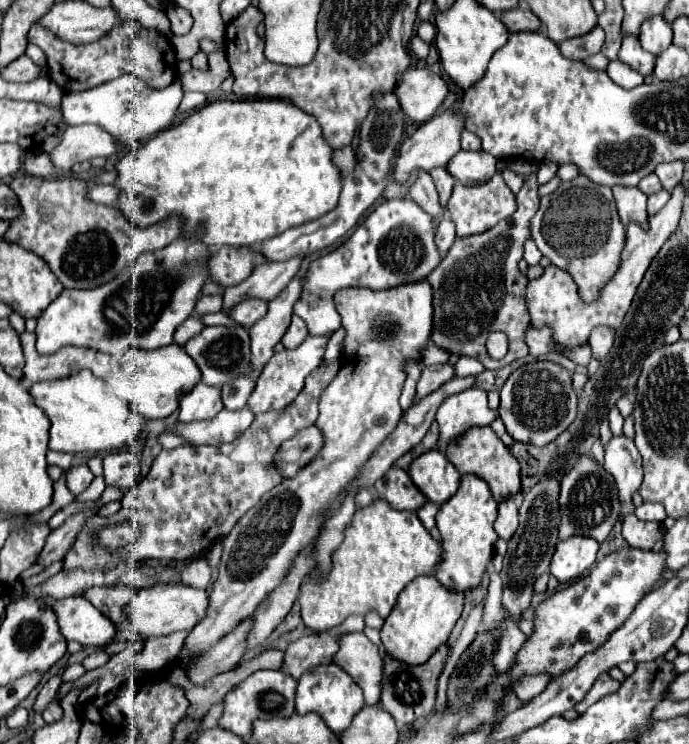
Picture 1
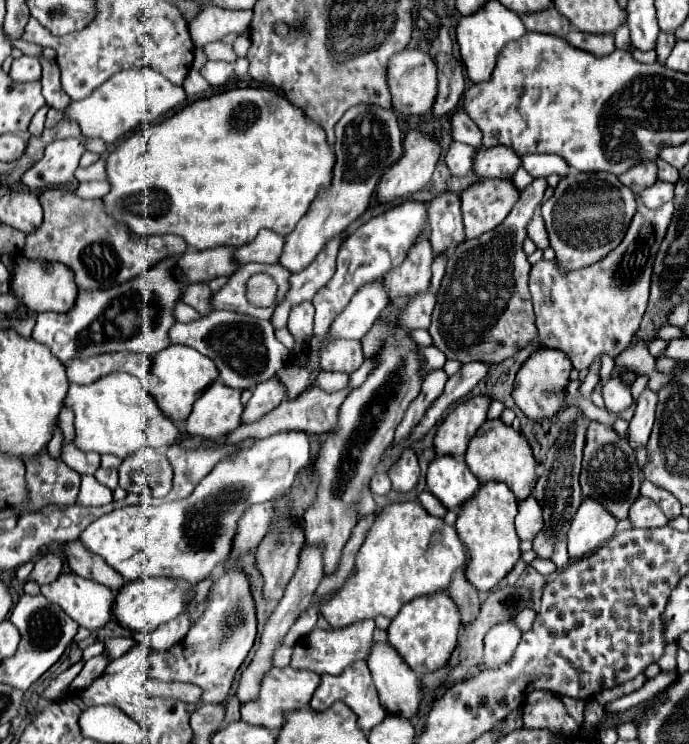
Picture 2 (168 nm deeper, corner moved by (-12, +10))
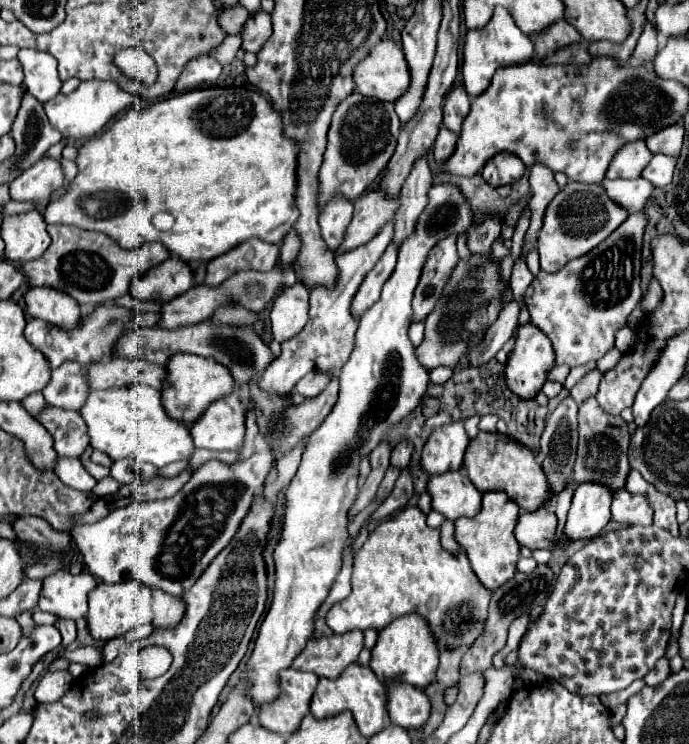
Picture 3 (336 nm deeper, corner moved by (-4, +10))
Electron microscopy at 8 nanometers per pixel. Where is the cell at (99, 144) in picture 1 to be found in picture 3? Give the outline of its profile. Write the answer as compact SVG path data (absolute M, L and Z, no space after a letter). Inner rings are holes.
M42 157L28 171L16 177L16 181L12 181L10 197L16 201L36 199L36 209L44 211L50 193L62 187L64 183L66 183L66 177L60 161L52 157Z

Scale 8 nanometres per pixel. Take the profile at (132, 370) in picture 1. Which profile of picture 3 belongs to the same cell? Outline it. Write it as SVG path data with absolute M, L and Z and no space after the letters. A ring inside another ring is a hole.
M192 353L172 355L166 363L166 373L168 373L168 381L164 383L164 389L162 389L162 405L172 419L182 421L184 425L192 425L210 401L230 395L232 389L236 387L236 383L232 381L232 375L228 373L228 369L224 369L224 365Z

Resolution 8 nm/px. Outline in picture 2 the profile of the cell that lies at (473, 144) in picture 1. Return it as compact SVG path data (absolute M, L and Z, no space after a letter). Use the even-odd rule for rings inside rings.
M464 109L454 111L450 117L450 123L452 123L452 139L466 143L466 145L472 145L476 149L480 147L482 133L476 127L476 123L468 117L468 113L464 113Z

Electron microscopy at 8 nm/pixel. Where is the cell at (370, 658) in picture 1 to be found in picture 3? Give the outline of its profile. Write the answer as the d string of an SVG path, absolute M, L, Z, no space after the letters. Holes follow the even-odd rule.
M390 681L386 683L386 711L390 723L398 727L422 727L430 713L430 701L422 689L406 681Z

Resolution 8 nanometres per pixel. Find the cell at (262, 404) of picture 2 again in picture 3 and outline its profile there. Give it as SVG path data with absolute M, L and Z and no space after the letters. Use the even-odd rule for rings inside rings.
M388 221L380 229L380 233L374 239L370 239L368 243L336 255L336 259L334 259L336 269L338 269L336 283L330 289L326 287L326 297L324 297L324 285L316 285L310 289L310 321L300 331L298 337L282 343L280 357L276 357L276 361L272 361L272 365L264 371L264 375L258 381L260 391L288 395L292 391L292 387L296 387L296 383L306 373L310 373L310 371L340 371L346 365L346 361L354 349L356 329L358 329L358 323L350 317L348 303L352 301L354 293L360 287L366 273L374 267L374 263L382 257L384 249L390 245L392 237L394 237L394 221Z

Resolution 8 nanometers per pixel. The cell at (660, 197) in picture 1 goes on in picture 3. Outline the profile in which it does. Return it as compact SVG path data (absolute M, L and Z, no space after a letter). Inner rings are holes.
M644 177L638 179L620 179L620 181L602 181L608 197L612 197L616 203L624 205L628 213L642 211L654 191L652 183L648 183Z

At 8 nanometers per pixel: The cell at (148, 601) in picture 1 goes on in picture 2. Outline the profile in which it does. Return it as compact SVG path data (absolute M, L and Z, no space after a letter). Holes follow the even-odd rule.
M138 579L138 581L130 581L126 585L122 585L114 597L114 607L112 613L118 621L120 627L128 629L128 631L148 631L152 633L158 625L176 619L188 605L188 595L186 589L190 589L190 583L184 581L174 581L174 579Z

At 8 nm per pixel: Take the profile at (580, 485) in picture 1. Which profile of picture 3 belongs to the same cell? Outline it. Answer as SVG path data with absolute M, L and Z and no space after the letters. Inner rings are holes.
M588 399L580 405L578 411L578 431L580 431L580 443L574 467L576 483L600 483L606 485L612 493L624 489L626 477L632 467L628 461L630 435L628 425L622 421L622 417L612 417L604 413L594 399Z

